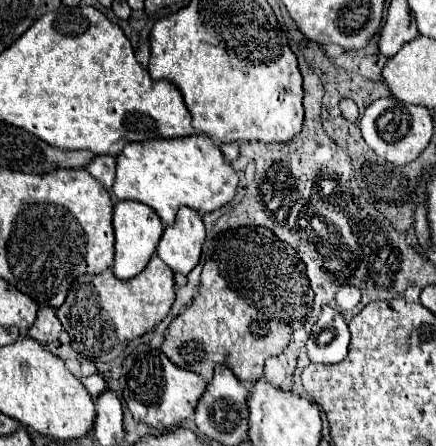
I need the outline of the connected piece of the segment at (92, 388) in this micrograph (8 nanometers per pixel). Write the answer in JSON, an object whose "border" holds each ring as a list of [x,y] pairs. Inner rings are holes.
{"border":[[[90,375],[90,377],[82,377],[82,385],[88,389],[88,393],[94,397],[94,395],[100,395],[104,389],[106,389],[106,383],[102,379],[102,375]]]}

